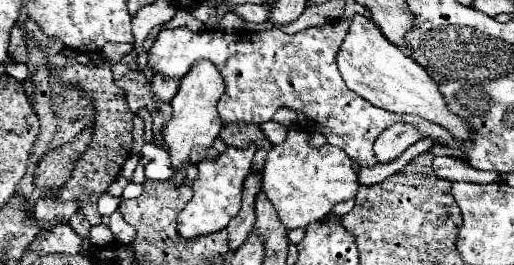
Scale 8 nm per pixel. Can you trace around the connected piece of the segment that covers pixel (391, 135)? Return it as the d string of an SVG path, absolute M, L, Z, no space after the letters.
M395 124L393 128L387 128L379 140L373 146L375 158L379 164L389 164L397 160L411 144L421 140L423 136L409 124Z

